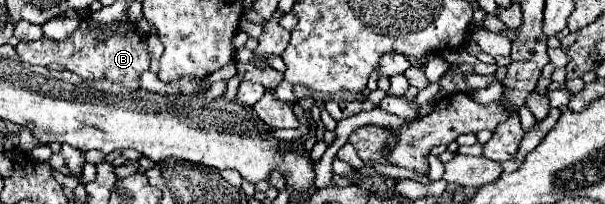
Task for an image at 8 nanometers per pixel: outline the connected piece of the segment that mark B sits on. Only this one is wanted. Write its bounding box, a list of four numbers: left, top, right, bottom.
[16,21,148,89]

